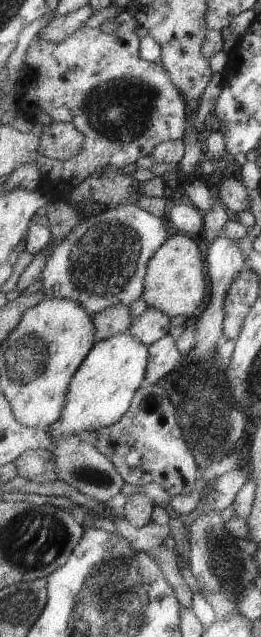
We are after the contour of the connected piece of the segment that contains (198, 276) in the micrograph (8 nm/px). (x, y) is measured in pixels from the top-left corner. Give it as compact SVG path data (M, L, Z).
M182 232L172 235L147 265L145 292L142 298L148 307L163 311L170 317L174 315L192 317L206 299L206 289L208 289L208 279L204 269L206 266L207 261L204 261L202 249L198 247L193 237L188 237L188 234Z

